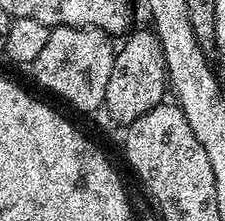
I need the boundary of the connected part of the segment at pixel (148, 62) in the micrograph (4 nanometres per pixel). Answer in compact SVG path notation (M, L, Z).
M145 29L132 30L125 45L115 51L113 67L105 90L104 112L107 111L120 127L126 127L137 117L143 116L149 109L157 106L167 93L167 67L164 65L160 41L152 30Z

